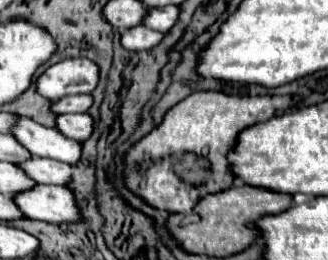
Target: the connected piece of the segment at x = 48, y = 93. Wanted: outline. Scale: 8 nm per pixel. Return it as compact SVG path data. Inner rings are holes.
M65 59L57 65L51 65L39 77L37 91L47 99L57 101L67 95L91 93L97 85L99 85L97 63L89 59Z

